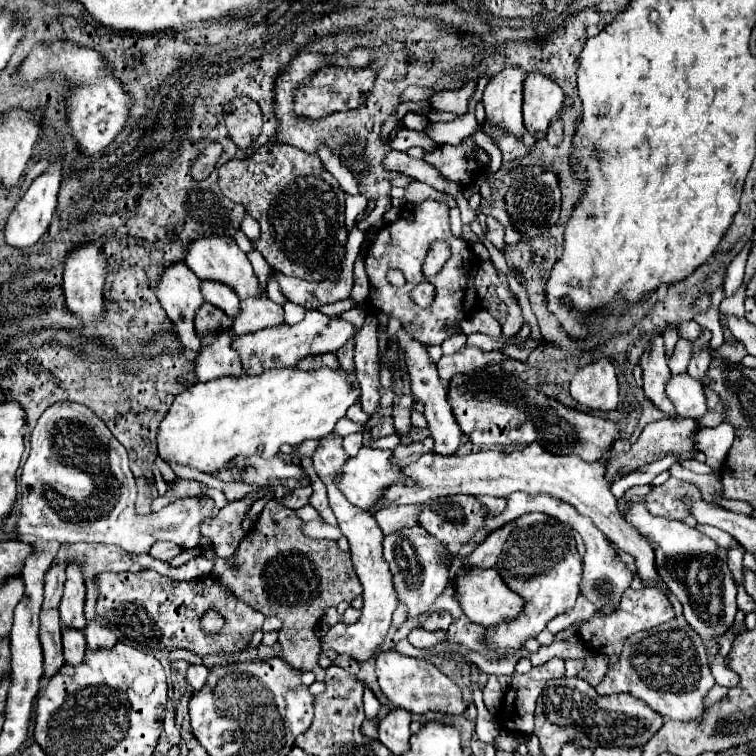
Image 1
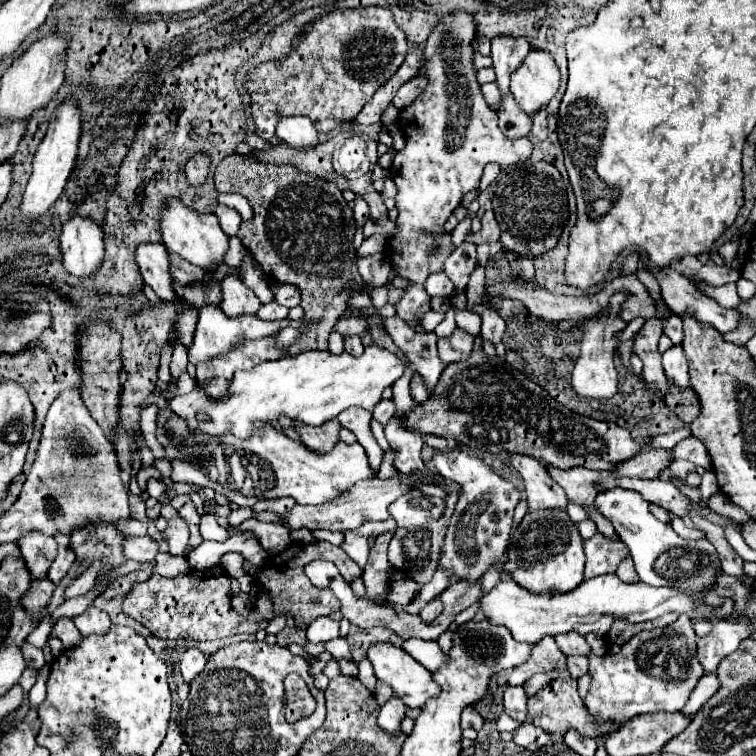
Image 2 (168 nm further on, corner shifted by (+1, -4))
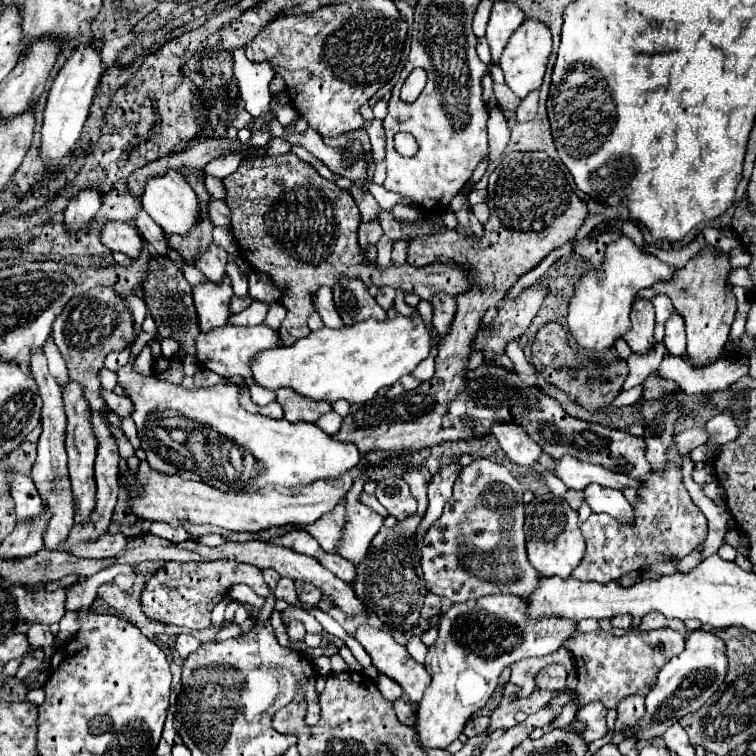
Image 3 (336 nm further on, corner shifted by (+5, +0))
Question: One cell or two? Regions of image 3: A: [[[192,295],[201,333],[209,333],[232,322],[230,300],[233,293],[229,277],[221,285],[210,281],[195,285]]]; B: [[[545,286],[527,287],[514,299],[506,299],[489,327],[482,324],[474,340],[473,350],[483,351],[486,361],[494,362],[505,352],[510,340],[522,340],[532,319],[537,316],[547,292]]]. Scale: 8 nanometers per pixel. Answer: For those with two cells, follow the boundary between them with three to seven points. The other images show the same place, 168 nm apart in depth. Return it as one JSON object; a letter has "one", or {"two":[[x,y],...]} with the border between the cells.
{"A":"one","B":"one"}

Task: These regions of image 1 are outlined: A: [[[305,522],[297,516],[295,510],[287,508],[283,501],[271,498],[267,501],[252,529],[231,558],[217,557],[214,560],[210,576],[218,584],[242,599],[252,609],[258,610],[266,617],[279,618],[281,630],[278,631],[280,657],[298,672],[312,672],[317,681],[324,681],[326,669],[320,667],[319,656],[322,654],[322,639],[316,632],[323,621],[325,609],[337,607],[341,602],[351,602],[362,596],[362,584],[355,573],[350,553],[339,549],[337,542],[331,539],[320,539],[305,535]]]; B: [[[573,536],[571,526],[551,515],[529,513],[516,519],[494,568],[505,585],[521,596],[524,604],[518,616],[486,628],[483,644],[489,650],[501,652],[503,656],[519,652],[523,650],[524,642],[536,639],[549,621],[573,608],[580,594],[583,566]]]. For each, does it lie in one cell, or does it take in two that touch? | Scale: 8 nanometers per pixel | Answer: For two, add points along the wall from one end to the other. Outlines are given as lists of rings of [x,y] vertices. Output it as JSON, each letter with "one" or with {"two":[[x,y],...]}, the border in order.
{"A":"one","B":"one"}

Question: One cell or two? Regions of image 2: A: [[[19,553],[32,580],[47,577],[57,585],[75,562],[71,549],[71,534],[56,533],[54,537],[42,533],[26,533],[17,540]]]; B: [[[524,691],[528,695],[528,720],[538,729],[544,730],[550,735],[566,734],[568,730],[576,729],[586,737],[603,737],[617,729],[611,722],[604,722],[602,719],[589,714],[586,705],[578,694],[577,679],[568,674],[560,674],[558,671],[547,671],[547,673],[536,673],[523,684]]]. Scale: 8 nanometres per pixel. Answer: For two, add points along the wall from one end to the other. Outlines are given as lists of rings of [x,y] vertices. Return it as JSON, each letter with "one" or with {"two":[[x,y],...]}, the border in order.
{"A":{"two":[[54,537],[56,553],[47,570],[47,576]]},"B":{"two":[[560,674],[544,686],[528,697]]}}

